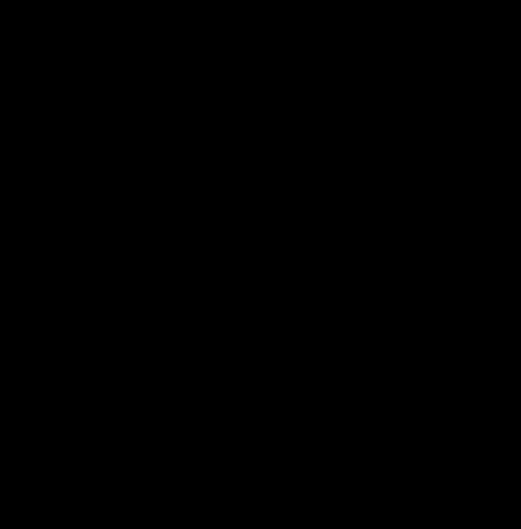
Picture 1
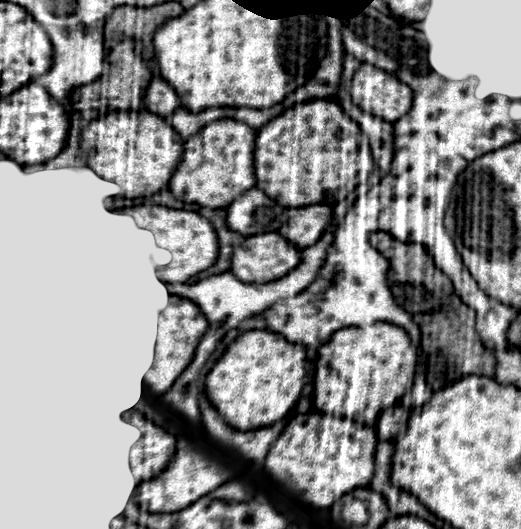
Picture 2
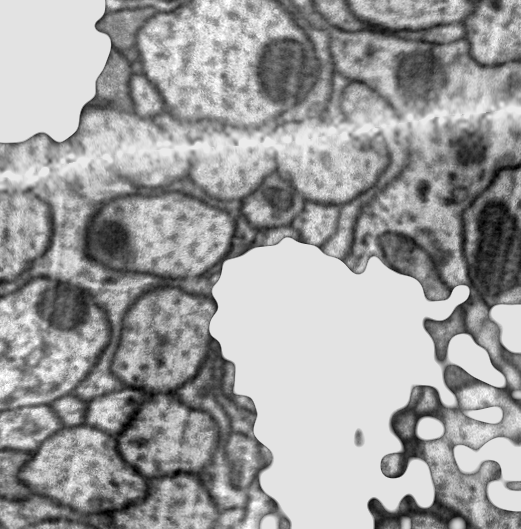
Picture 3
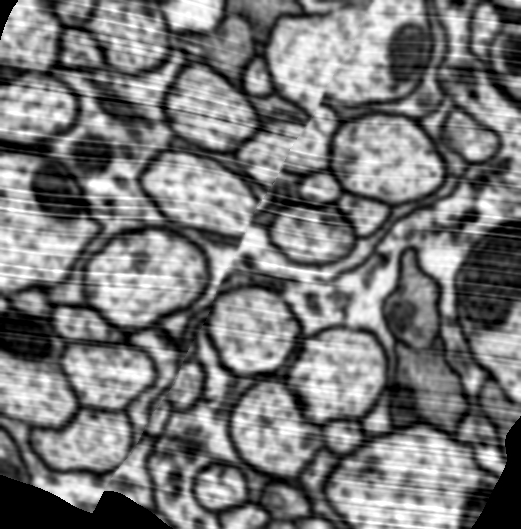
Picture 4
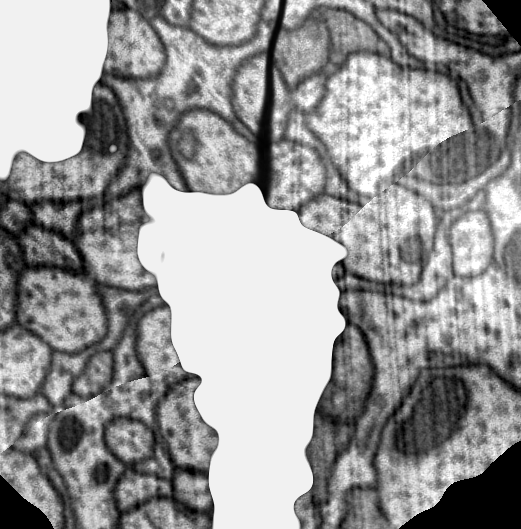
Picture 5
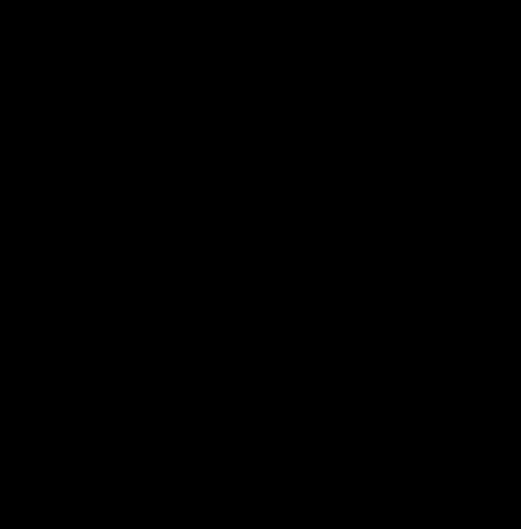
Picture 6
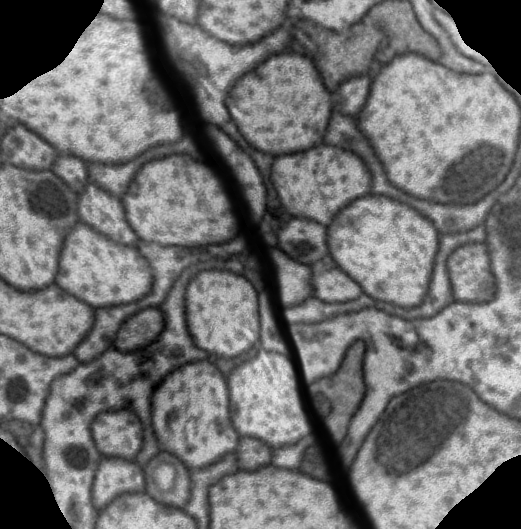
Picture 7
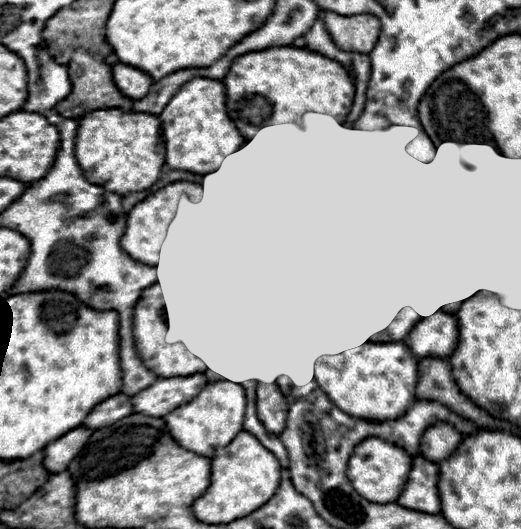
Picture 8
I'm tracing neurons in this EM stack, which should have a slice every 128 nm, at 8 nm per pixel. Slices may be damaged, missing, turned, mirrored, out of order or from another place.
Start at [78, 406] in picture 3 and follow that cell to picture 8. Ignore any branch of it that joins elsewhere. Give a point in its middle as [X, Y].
[113, 409]

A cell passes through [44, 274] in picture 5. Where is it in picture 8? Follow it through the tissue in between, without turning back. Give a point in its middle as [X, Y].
[209, 423]

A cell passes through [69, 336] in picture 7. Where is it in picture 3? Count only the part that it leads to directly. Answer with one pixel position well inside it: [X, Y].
[180, 512]

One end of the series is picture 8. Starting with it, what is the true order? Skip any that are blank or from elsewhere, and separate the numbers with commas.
8, 4, 7, 2, 5, 3

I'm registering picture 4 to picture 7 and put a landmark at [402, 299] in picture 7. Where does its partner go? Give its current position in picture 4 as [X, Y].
[420, 197]

